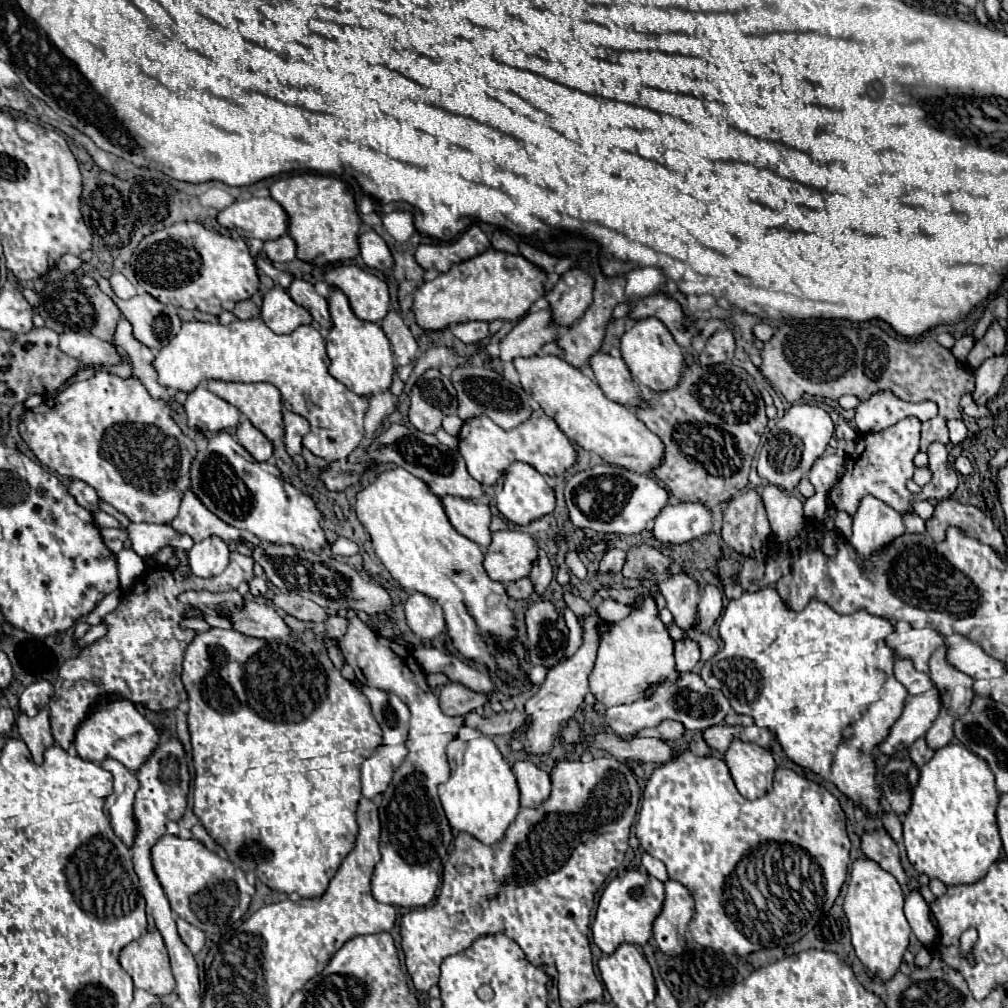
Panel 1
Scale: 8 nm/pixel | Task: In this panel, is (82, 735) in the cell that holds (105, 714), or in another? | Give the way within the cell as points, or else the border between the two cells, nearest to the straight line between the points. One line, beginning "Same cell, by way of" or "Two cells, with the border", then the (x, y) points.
Same cell, by way of (95, 726)

